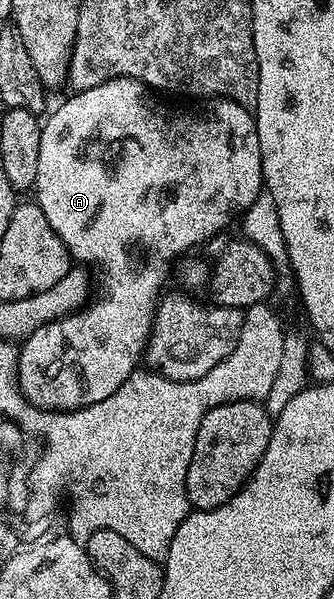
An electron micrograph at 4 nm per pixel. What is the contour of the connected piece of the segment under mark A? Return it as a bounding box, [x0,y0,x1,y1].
[17,78,264,410]

